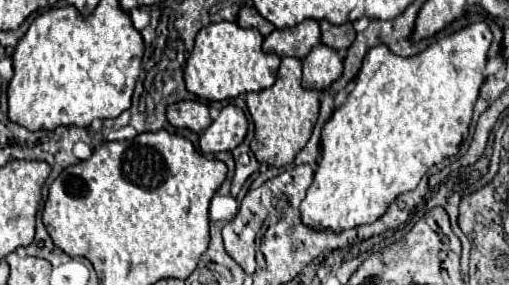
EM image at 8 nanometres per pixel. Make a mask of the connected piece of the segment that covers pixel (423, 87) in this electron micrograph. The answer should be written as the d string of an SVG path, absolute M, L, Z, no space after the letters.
M472 23L448 37L442 37L442 39L436 39L426 51L414 55L414 57L396 57L388 51L388 47L384 45L376 45L372 47L364 61L362 61L362 67L356 75L356 85L352 89L352 93L348 95L346 103L334 111L334 115L330 117L330 121L324 125L324 131L322 131L322 153L320 153L320 159L318 159L318 169L314 171L314 181L304 197L304 201L300 203L300 217L302 217L302 223L306 227L312 227L312 229L332 229L332 231L346 231L346 229L352 229L352 227L358 227L358 225L364 225L364 223L374 223L376 219L380 219L380 215L384 215L384 211L390 207L390 203L404 191L412 191L416 189L416 185L420 183L420 179L424 177L424 173L434 167L436 163L452 157L458 153L460 149L460 143L466 139L468 135L468 125L470 125L470 119L472 119L472 107L476 103L476 97L478 97L478 89L480 85L484 83L484 67L486 67L486 51L490 47L490 41L492 41L492 33L488 29L486 23Z

